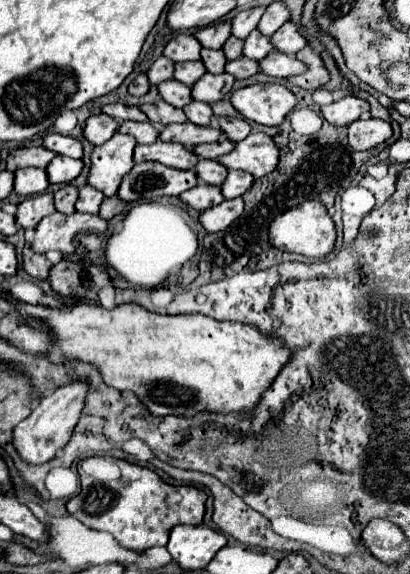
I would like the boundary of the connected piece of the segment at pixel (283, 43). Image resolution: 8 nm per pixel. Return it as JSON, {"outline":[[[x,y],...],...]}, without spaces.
{"outline":[[[285,22],[273,36],[271,42],[277,50],[285,52],[285,54],[297,54],[299,50],[303,50],[307,46],[307,38],[301,34],[299,26],[293,22]]]}

